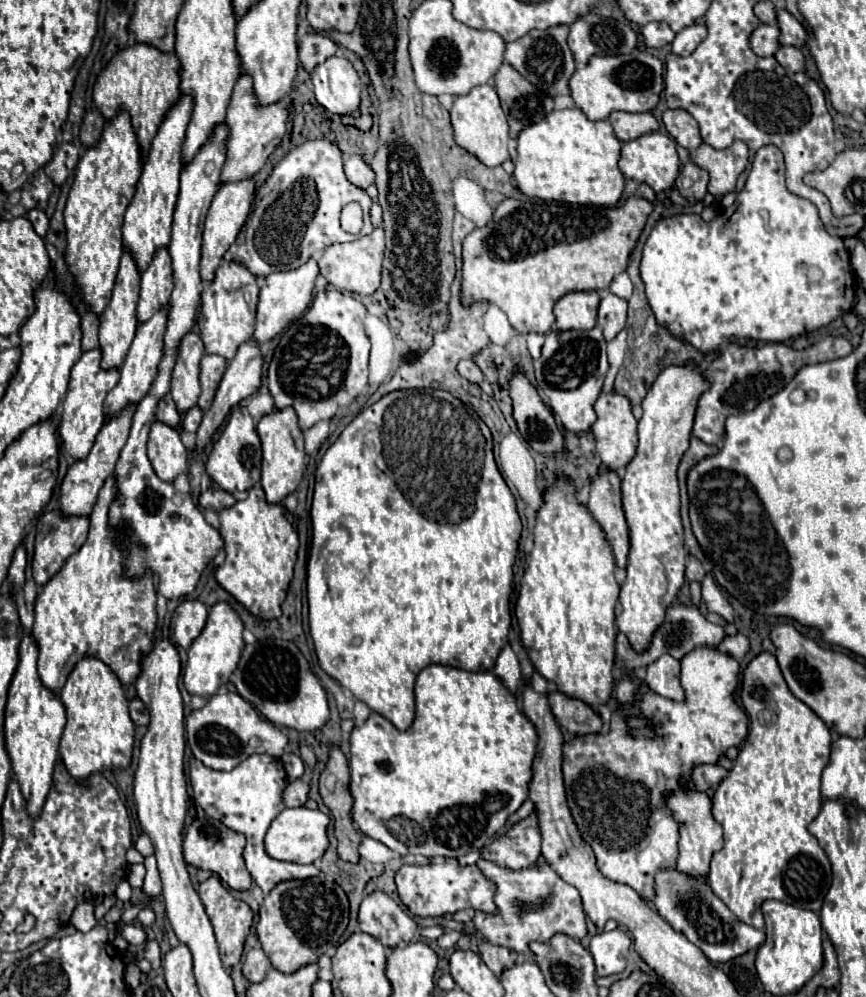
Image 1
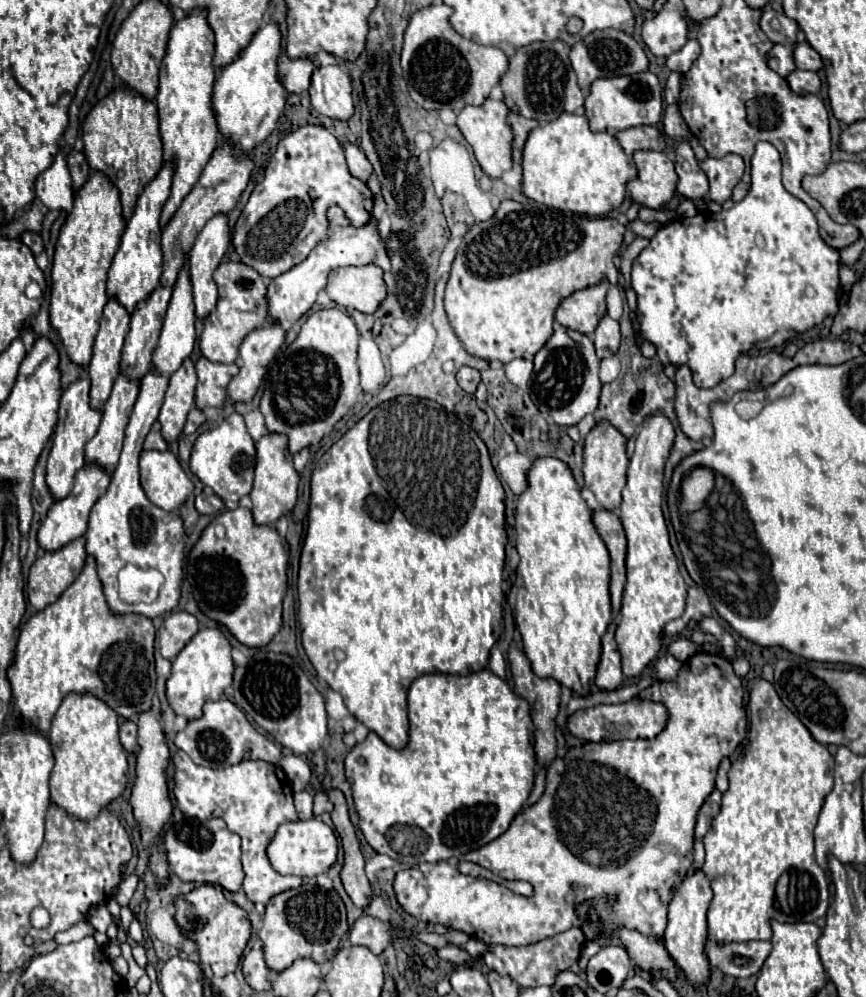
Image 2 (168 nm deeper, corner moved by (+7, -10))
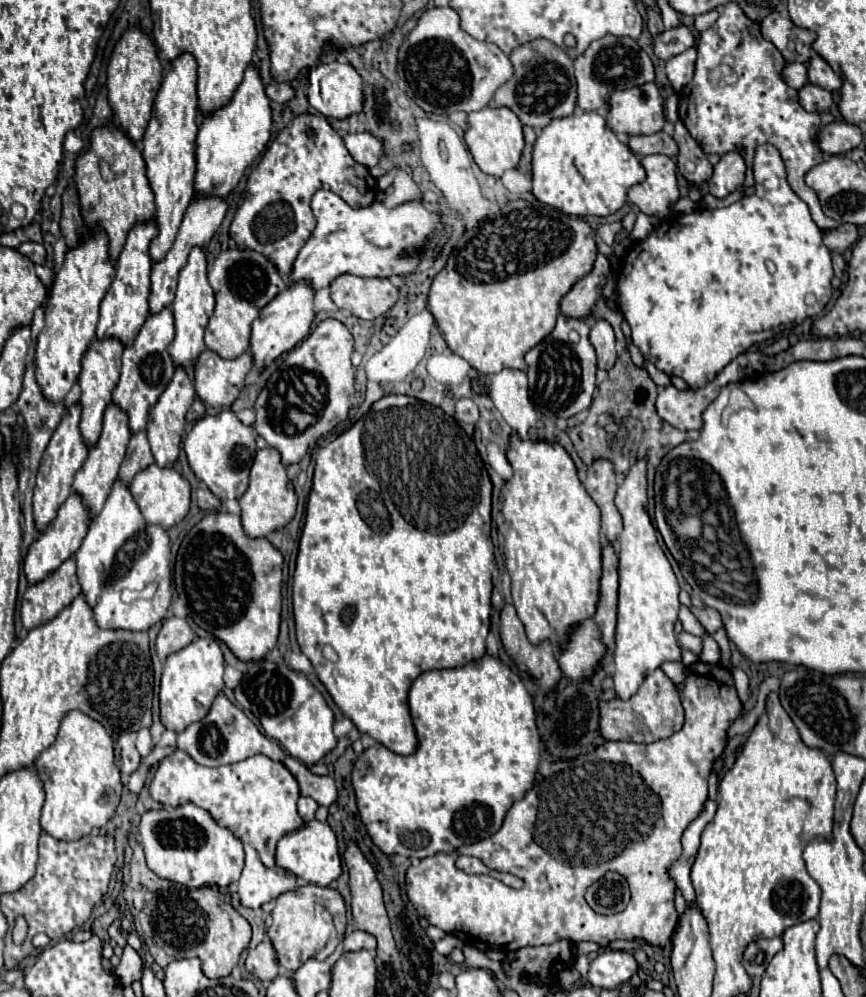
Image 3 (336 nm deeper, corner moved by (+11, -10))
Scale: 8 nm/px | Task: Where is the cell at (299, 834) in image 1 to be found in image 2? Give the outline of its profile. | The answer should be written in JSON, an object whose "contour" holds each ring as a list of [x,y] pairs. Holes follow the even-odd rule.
{"contour":[[[318,819],[280,825],[276,837],[268,847],[268,859],[280,875],[298,875],[312,879],[320,873],[326,873],[336,863],[336,857],[338,857],[338,839],[334,831],[324,821]]]}

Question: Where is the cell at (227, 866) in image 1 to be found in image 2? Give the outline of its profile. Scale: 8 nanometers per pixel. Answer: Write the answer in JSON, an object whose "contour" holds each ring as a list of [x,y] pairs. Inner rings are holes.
{"contour":[[[214,817],[206,821],[182,821],[164,833],[162,847],[166,849],[170,871],[176,873],[182,881],[212,883],[224,887],[230,893],[240,889],[244,879],[240,865],[240,837],[228,831],[224,819]]]}

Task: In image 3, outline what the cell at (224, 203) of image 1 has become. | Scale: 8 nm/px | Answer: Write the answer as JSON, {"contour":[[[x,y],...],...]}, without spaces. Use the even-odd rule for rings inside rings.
{"contour":[[[194,247],[190,251],[186,267],[180,271],[176,299],[172,303],[176,333],[174,333],[174,341],[170,343],[168,351],[172,355],[174,365],[186,367],[188,363],[198,359],[198,355],[204,349],[204,331],[206,331],[206,325],[208,325],[212,311],[214,311],[214,291],[206,279],[206,253],[202,247]]]}

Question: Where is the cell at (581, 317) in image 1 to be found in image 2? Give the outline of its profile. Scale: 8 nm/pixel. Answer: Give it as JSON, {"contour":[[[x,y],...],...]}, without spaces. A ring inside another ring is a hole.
{"contour":[[[602,279],[600,285],[592,285],[572,293],[560,303],[556,311],[556,321],[562,327],[590,335],[598,327],[600,319],[606,315],[608,289],[608,279]]]}

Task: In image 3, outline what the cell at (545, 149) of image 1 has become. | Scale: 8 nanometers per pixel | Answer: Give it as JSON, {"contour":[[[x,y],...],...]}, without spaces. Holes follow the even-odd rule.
{"contour":[[[594,111],[552,119],[534,143],[532,193],[540,203],[556,207],[566,215],[606,217],[616,213],[626,201],[626,191],[644,181],[644,177],[640,159],[626,143],[618,141],[606,127],[604,117]]]}

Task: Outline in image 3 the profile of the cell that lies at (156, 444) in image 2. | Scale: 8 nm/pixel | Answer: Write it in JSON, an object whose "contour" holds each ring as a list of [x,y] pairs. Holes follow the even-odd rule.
{"contour":[[[138,431],[130,437],[128,451],[126,451],[124,463],[120,467],[120,477],[126,483],[130,483],[132,475],[136,475],[136,471],[140,471],[140,467],[148,467],[148,463],[152,463],[152,461],[154,461],[154,457],[152,457],[152,451],[148,445],[146,431]]]}

